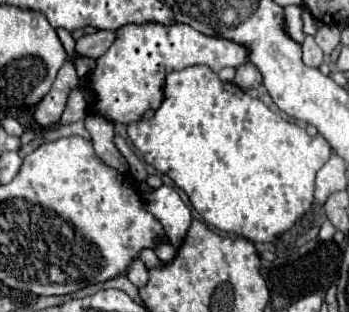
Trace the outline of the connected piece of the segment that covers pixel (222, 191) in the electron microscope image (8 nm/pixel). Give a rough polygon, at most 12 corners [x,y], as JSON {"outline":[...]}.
{"outline":[[207,66],[127,136],[207,224],[271,244],[323,136]]}

